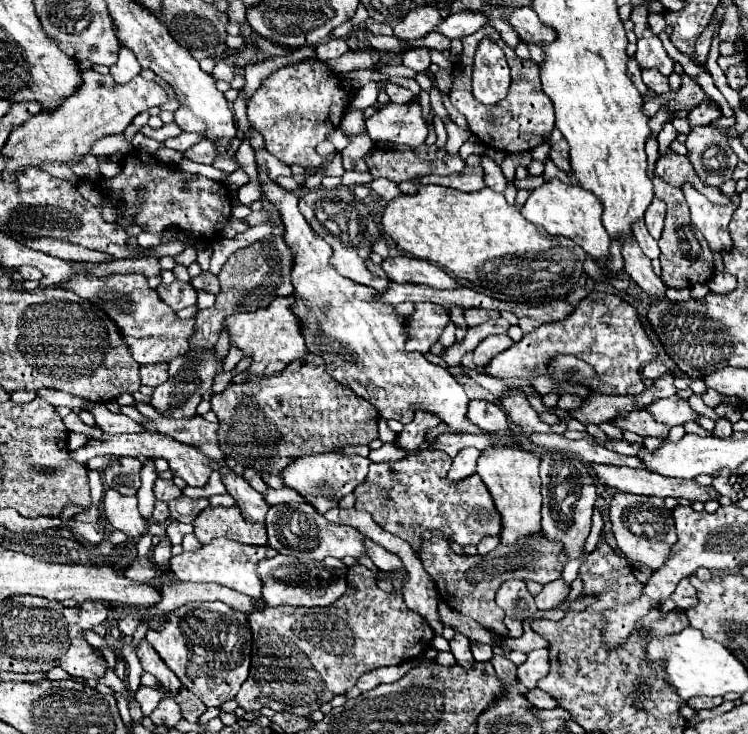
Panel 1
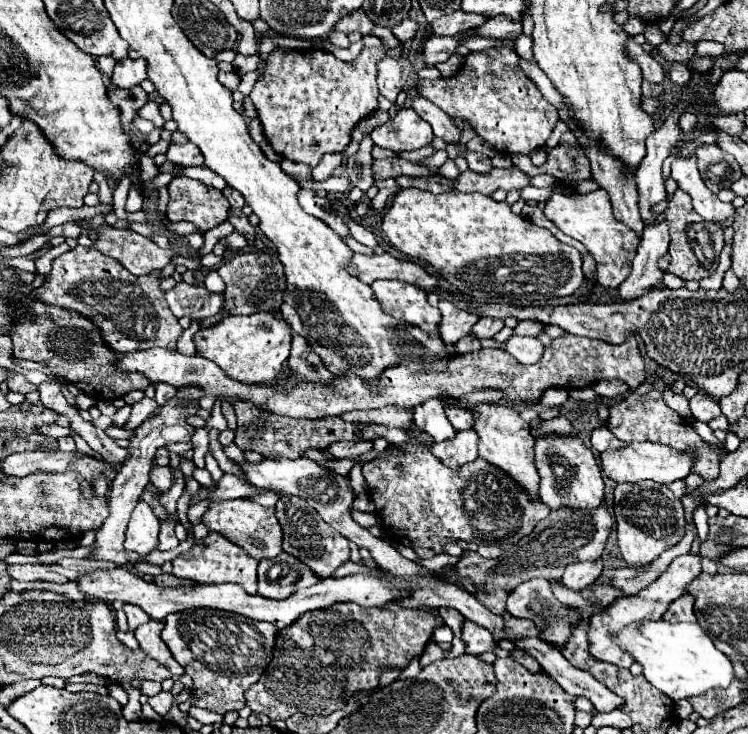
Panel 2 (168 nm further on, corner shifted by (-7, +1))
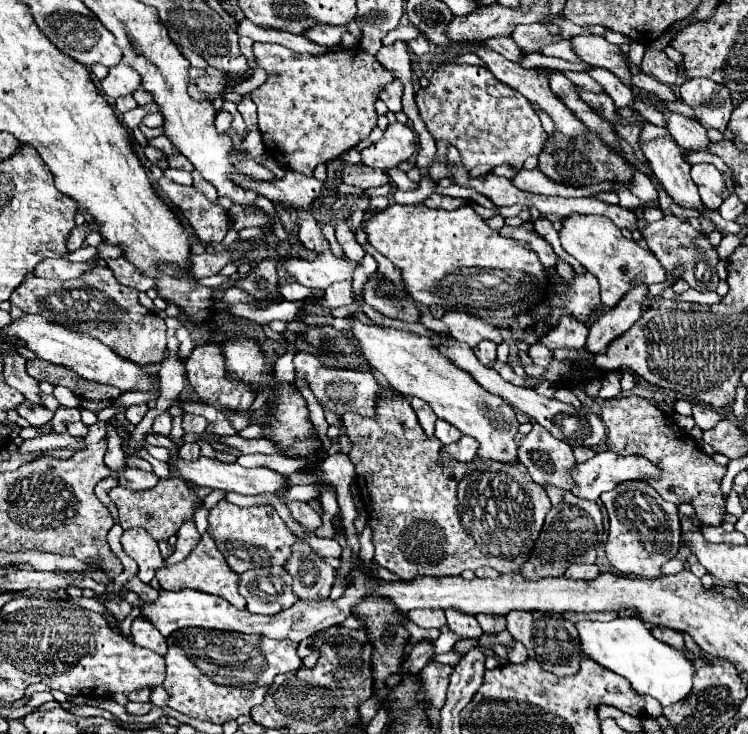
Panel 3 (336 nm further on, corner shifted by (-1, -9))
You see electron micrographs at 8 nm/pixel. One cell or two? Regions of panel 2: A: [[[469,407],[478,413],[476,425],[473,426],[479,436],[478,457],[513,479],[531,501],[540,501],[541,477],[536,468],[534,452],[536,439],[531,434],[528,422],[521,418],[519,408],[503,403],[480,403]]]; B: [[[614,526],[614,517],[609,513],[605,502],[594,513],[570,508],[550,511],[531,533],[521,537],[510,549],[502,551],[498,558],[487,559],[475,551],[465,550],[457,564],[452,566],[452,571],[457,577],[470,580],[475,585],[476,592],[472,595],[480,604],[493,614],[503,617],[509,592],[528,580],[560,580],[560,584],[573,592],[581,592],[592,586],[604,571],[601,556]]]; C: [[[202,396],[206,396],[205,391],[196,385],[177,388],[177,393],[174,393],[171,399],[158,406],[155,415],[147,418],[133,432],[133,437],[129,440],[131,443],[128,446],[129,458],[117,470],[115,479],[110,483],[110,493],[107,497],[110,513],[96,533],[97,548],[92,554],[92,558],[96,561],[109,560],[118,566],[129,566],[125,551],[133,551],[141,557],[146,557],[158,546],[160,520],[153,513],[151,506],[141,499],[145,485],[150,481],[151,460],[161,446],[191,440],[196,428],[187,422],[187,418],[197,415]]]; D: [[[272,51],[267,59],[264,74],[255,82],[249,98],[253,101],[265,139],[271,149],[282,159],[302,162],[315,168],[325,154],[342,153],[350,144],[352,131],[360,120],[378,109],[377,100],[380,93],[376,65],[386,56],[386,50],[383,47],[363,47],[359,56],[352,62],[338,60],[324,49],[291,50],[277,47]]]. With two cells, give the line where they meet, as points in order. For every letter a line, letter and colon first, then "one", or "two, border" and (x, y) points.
A: one
B: two, border (600, 559), (595, 558), (572, 562), (563, 570), (560, 579)
C: two, border (140, 498), (130, 513), (125, 529), (122, 542), (125, 550)
D: one

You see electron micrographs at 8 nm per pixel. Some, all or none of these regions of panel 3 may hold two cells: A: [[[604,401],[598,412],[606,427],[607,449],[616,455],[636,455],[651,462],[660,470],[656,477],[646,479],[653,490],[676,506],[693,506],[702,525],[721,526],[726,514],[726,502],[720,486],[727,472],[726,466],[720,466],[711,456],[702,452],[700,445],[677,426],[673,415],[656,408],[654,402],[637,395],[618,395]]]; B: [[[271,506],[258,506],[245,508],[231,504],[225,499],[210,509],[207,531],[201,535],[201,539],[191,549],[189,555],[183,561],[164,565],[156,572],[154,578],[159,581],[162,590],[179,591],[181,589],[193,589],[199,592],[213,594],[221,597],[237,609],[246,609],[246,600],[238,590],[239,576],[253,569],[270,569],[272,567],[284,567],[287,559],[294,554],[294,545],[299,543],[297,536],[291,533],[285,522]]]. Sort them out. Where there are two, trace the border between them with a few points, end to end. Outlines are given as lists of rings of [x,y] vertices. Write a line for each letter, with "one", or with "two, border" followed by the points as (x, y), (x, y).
A: one
B: two, border (206, 531), (228, 566), (239, 575)

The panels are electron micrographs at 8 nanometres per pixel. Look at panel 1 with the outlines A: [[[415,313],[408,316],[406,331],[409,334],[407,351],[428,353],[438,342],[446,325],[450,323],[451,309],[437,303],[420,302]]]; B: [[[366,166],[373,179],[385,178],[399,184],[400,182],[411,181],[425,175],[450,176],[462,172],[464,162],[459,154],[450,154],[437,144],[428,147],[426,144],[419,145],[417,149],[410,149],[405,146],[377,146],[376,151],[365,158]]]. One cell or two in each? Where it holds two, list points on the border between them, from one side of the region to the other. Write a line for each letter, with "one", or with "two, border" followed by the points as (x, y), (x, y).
A: one
B: one

